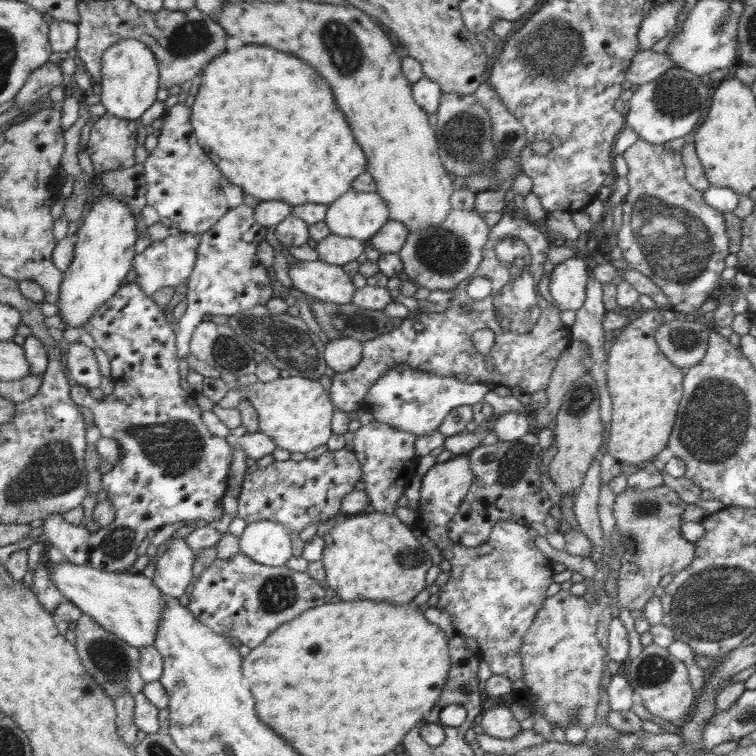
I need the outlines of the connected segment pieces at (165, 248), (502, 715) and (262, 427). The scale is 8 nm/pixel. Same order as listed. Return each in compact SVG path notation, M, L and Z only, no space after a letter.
M180 231L177 236L169 235L161 241L151 241L142 254L136 254L132 269L136 271L134 282L140 286L146 296L151 297L158 289L188 284L190 274L194 271L200 246L200 234Z
M498 700L482 713L480 726L487 736L500 739L512 739L519 736L523 729L514 717L508 704Z
M290 375L278 377L272 382L257 381L247 386L231 383L232 389L240 390L243 399L247 399L258 413L258 430L266 433L276 447L290 452L310 452L326 444L333 435L330 427L336 411L328 391L319 380Z

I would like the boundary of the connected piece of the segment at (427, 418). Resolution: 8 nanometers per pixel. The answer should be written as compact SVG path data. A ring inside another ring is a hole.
M392 366L382 378L370 386L361 409L371 412L374 420L386 423L401 431L425 435L436 430L446 415L456 406L483 404L490 388L482 382L466 383L456 377L444 378L426 374L422 370L410 370L408 366Z

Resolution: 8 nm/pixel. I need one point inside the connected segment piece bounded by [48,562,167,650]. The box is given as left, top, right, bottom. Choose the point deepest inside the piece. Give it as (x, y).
(130, 606)

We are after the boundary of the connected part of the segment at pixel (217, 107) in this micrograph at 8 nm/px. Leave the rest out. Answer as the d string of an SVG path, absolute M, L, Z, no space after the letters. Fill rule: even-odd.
M243 45L235 52L226 50L214 57L203 68L198 79L199 90L195 96L194 104L190 108L192 111L191 124L194 135L199 146L204 148L208 157L222 171L223 176L228 178L233 184L236 184L245 194L252 195L260 201L280 200L290 206L307 204L308 202L330 205L342 194L353 190L352 182L358 177L358 174L362 174L364 170L367 170L366 156L364 156L362 148L356 144L356 140L352 136L352 130L350 130L342 110L336 106L334 94L332 94L328 82L324 82L320 78L320 74L316 74L316 70L312 70L312 66L308 66L306 62L296 58L296 55L265 47L264 45Z

